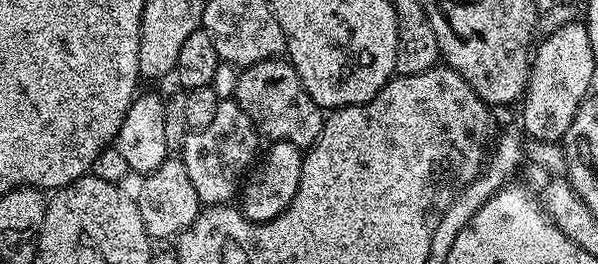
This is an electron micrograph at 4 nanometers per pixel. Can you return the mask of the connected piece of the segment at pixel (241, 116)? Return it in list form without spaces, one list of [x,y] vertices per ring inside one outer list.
[[[229,97],[220,100],[215,119],[209,127],[204,131],[188,132],[179,155],[204,206],[228,204],[236,198],[241,182],[256,160],[257,139],[259,140],[259,132],[255,124]]]

